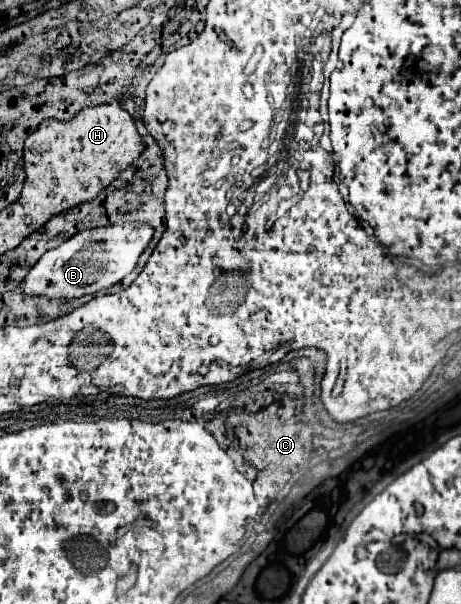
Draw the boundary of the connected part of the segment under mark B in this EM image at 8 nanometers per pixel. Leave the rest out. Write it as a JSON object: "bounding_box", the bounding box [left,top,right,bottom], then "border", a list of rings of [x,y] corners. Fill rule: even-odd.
{"bounding_box":[22,223,154,299],"border":[[[130,223],[126,227],[98,227],[94,231],[78,231],[72,239],[56,249],[46,251],[40,261],[24,277],[22,293],[28,297],[48,299],[78,299],[104,291],[124,279],[138,263],[142,251],[148,247],[154,229],[144,223]]]}

